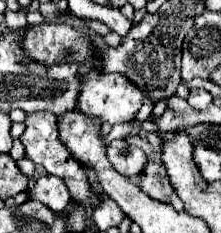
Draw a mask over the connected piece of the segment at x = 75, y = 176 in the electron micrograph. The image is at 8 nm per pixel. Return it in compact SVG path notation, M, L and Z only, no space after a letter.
M37 111L37 113L29 113L25 117L25 131L23 135L19 137L23 147L25 147L25 155L35 163L35 165L41 165L45 167L45 171L49 175L55 175L55 177L61 177L65 183L67 183L67 189L71 191L71 195L75 199L79 199L83 205L91 203L93 207L97 207L101 203L101 197L93 197L91 191L89 191L89 185L87 185L87 175L85 175L85 169L71 157L71 153L67 151L67 147L63 145L63 141L59 139L59 131L57 131L57 117L47 113L47 111Z

